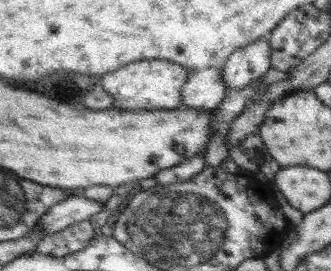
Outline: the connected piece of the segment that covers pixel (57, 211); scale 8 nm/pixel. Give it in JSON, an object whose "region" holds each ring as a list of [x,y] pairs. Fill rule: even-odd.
{"region":[[[72,193],[60,204],[53,205],[48,213],[44,214],[44,221],[40,221],[38,228],[44,237],[54,232],[60,232],[75,223],[90,220],[98,213],[104,213],[106,203],[86,199],[80,193]]]}

